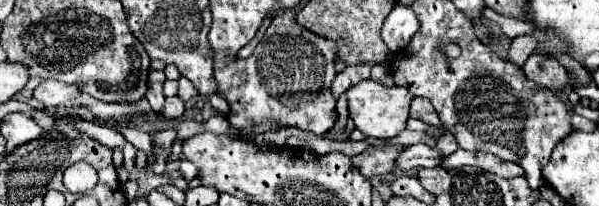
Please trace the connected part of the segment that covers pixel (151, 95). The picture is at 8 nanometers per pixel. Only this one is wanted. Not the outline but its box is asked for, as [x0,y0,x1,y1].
[147,69,167,113]

